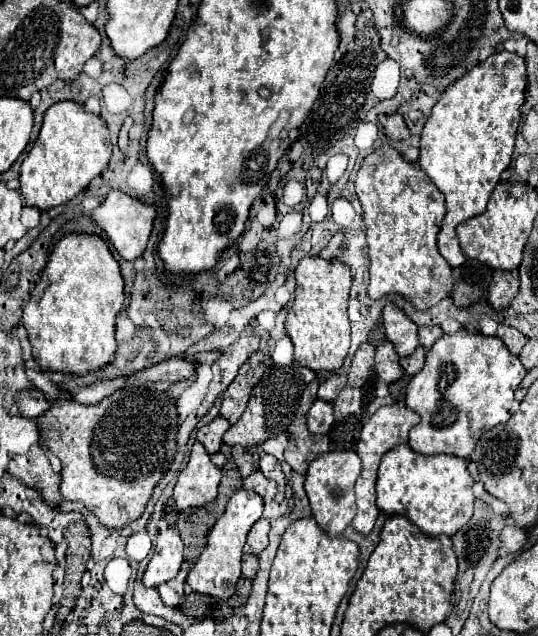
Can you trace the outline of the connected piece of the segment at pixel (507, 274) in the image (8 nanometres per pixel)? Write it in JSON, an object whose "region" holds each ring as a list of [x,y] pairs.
{"region":[[[494,271],[492,283],[488,287],[488,303],[494,311],[502,311],[518,293],[518,273],[516,271]]]}

